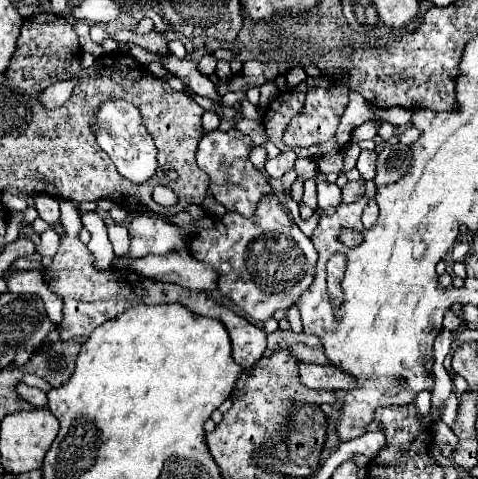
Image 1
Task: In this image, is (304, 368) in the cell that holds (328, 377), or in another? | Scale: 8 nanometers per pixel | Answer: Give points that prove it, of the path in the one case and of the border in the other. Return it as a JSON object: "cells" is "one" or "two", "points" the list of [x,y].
{"cells":"one","points":[[322,382]]}

